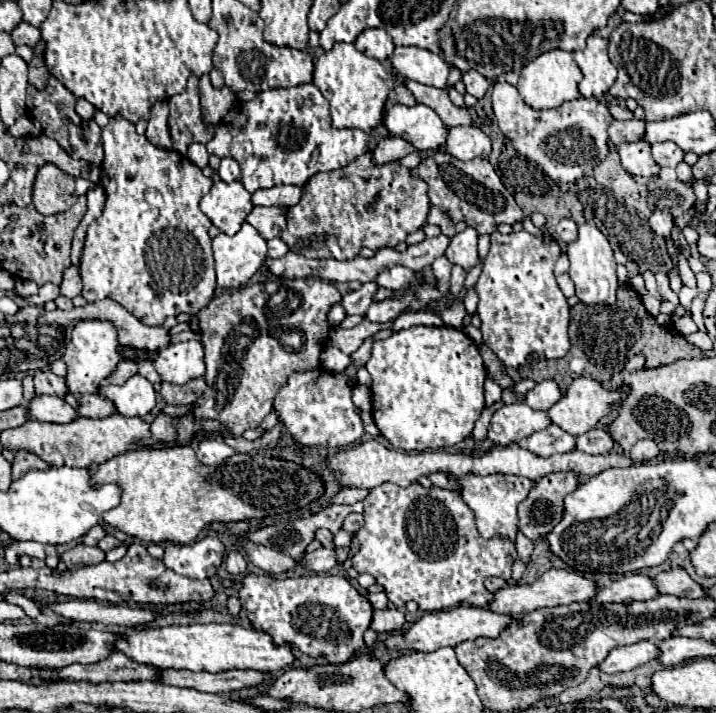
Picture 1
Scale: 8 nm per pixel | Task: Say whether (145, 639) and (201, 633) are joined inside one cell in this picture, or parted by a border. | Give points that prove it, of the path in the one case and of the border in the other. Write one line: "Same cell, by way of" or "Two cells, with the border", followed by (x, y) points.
Same cell, by way of (156, 644)

